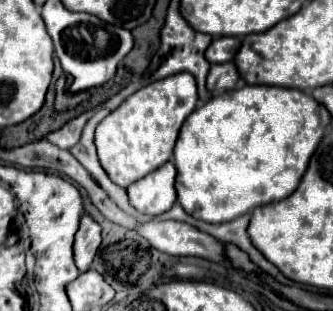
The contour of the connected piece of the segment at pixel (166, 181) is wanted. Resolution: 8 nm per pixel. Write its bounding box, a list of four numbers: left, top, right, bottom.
[127,161,177,215]

